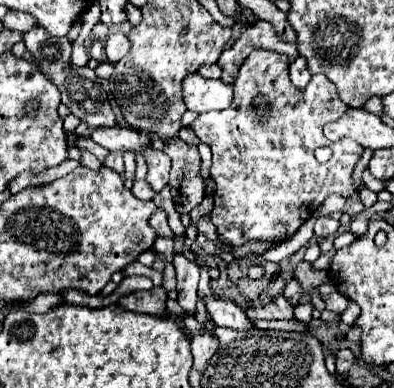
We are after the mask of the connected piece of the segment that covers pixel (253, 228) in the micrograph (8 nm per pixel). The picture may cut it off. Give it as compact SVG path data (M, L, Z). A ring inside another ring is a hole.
M255 50L251 54L253 56L243 62L237 82L233 84L233 104L221 112L201 114L191 124L199 140L209 144L213 152L209 176L215 182L215 208L209 214L209 222L215 226L219 240L227 242L231 248L239 248L251 240L265 240L273 244L285 242L329 194L341 194L345 198L355 194L357 188L351 176L364 152L364 148L351 139L344 138L336 143L325 140L323 126L327 120L337 120L349 110L349 106L339 98L337 88L325 76L323 80L311 80L305 92L299 92L289 80L289 64L283 54L271 50ZM319 146L329 146L333 150L325 164L317 162L313 154Z

